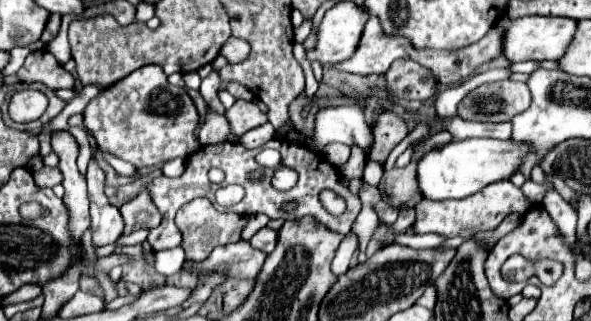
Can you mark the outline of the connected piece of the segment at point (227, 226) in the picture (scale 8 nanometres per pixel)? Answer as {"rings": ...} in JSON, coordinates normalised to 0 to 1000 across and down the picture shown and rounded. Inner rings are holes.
{"rings":[[[332,617],[318,636],[311,636],[301,667],[298,667],[298,704],[305,710],[311,754],[308,773],[315,779],[315,804],[338,816],[345,804],[352,804],[352,791],[365,773],[365,766],[379,766],[389,754],[403,754],[409,748],[409,717],[420,692],[420,673],[406,673],[396,660],[369,660],[355,623],[349,617]]]}

